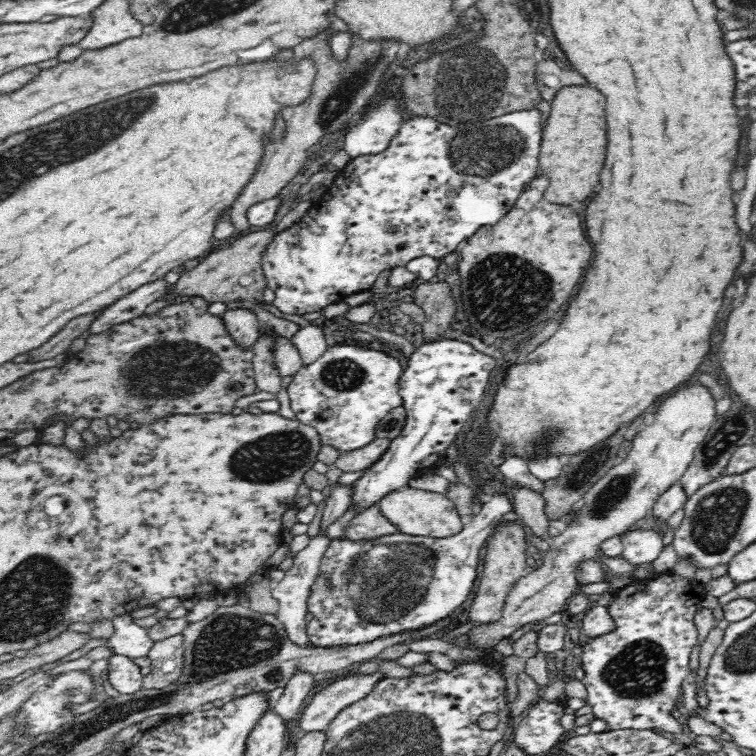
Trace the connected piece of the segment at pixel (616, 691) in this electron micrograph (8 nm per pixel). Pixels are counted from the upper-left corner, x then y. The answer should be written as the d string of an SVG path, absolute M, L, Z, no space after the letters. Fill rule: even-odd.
M673 570L634 580L614 592L612 602L607 605L614 626L605 633L588 637L581 654L587 700L594 707L594 717L608 723L608 731L660 729L672 734L683 733L682 721L673 718L670 712L676 699L682 696L681 684L688 674L688 658L698 636L694 616L702 608L700 600L705 595L703 585Z

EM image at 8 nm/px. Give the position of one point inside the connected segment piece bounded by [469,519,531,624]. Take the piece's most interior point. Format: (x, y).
(505, 562)

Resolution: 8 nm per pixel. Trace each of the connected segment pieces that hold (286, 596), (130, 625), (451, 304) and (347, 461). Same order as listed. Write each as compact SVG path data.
M321 532L317 537L310 540L308 546L292 559L292 566L288 570L285 570L283 580L274 585L272 590L272 596L279 604L279 609L276 613L278 620L285 628L288 638L302 648L311 646L307 637L307 600L310 587L314 584L319 571L320 561L329 542L329 538L323 536Z
M121 614L113 618L114 633L107 638L107 645L113 649L116 655L127 656L128 658L148 657L148 652L153 646L153 640L147 635L147 630L136 625L130 614Z
M418 278L408 285L417 296L417 304L425 312L428 324L424 324L422 332L422 345L431 344L438 340L444 340L446 326L456 314L456 300L452 296L450 283L434 278L428 281L420 281Z
M377 437L364 448L342 453L333 466L346 472L370 468L382 458L383 454L386 454L386 450L390 448L390 442L392 439Z

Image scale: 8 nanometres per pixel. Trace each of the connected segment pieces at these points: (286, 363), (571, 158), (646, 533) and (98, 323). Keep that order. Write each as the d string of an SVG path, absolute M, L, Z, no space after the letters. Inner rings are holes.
M260 323L257 329L260 337L270 337L274 343L272 346L273 362L278 368L280 376L295 375L303 366L299 350L291 342L291 339L277 334L270 325L264 323Z
M564 86L554 94L550 102L550 114L542 130L540 146L540 168L548 174L550 186L546 188L546 200L554 204L572 204L574 200L586 200L596 194L596 184L604 168L606 154L606 120L604 120L604 96L596 88L586 86Z
M639 526L622 534L623 552L620 557L632 565L653 562L664 548L662 533L651 527Z
M160 277L150 284L144 284L142 288L136 288L134 292L126 294L122 300L114 302L92 322L90 328L91 334L100 334L106 332L116 323L123 323L144 314L146 306L158 298L163 298L168 293L170 284L165 277Z

